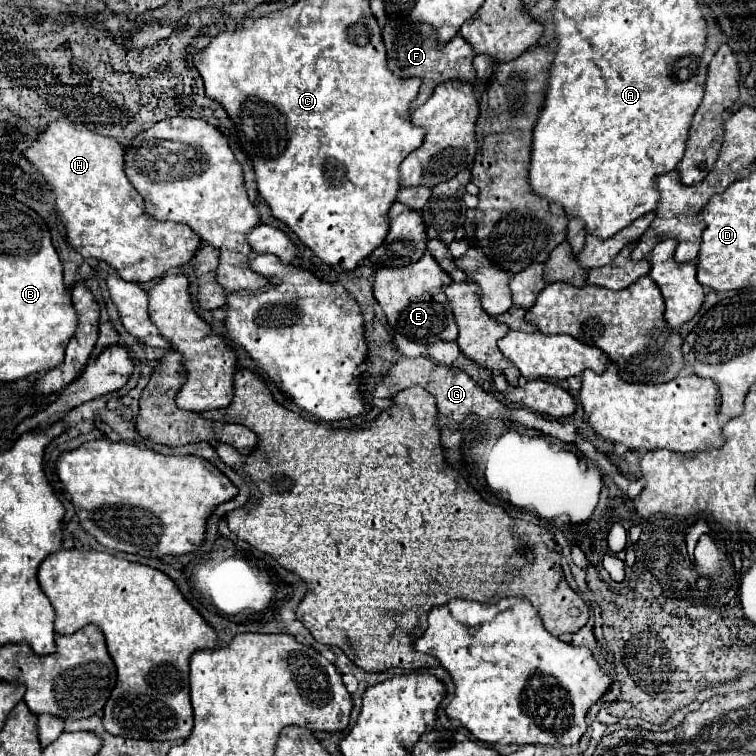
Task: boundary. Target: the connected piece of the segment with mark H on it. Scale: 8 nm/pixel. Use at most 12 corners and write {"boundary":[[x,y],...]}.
{"boundary":[[58,120],[24,158],[68,244],[122,280],[190,262],[200,238],[154,222],[124,146]]}

